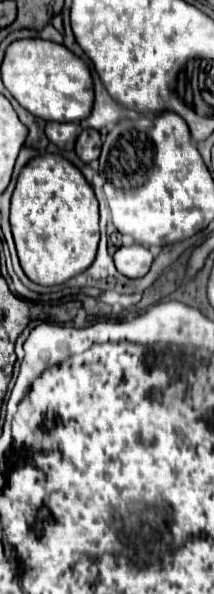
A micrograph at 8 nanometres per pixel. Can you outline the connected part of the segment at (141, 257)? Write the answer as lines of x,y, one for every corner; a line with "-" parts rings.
142,244
122,246
114,254
114,264
118,272
124,274
126,278
142,278
144,274
148,274
152,262
154,262
152,252

